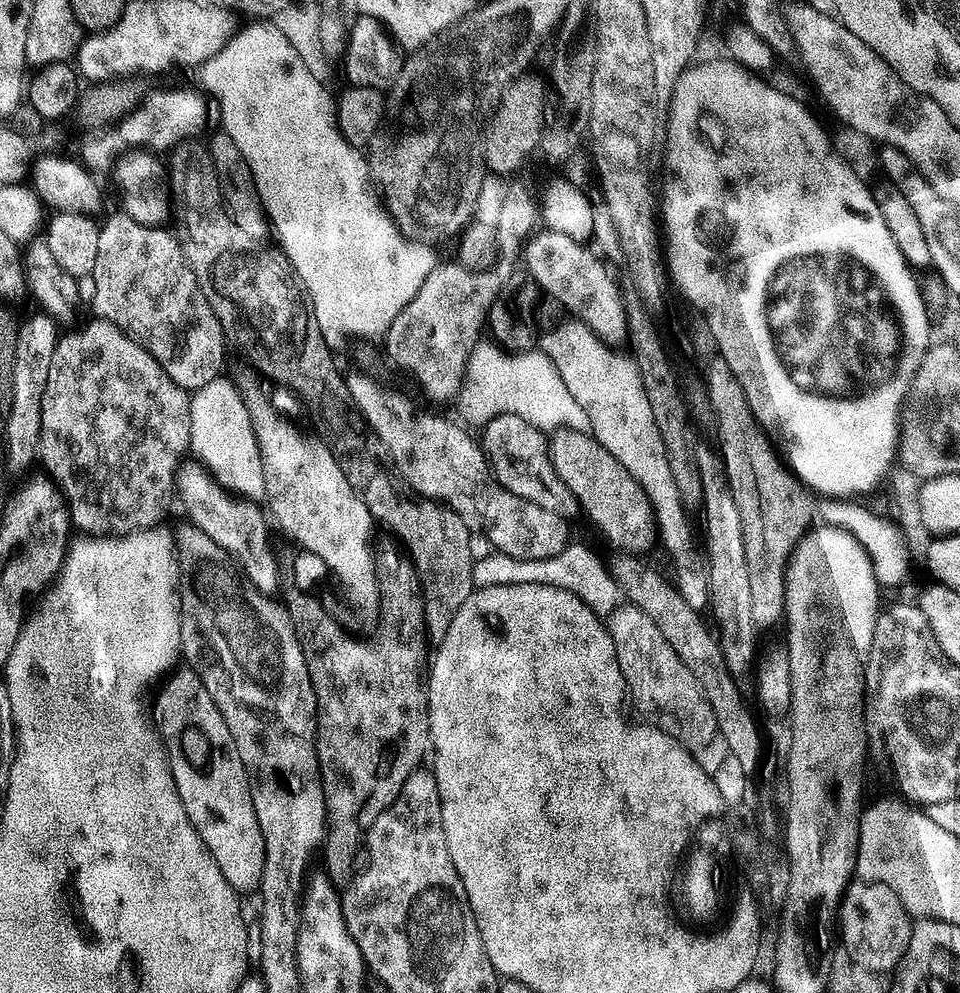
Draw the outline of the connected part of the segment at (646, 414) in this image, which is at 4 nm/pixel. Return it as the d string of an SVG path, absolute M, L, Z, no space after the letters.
M575 318L565 319L556 329L545 331L538 340L539 351L545 352L554 362L558 374L562 374L562 382L566 382L566 390L574 394L578 406L586 410L590 420L590 435L597 440L642 486L642 490L650 498L652 512L656 515L656 527L659 539L674 555L680 556L687 550L690 544L689 517L680 505L678 489L674 486L673 475L666 462L666 450L663 449L662 438L659 436L657 423L654 422L653 413L650 410L650 401L646 398L646 390L642 390L642 378L638 374L636 361L627 355L615 356L613 349L604 341L597 338L594 330L590 330L588 324Z

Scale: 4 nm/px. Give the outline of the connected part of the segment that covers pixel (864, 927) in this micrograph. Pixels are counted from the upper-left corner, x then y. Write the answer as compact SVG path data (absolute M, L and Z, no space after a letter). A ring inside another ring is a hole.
M849 883L838 909L838 940L844 943L847 959L866 970L885 974L895 969L908 949L913 921L890 886Z

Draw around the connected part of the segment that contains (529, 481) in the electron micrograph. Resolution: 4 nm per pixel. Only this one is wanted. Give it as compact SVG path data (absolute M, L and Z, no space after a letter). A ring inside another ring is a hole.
M502 414L484 426L482 433L482 447L492 474L510 494L518 494L569 522L581 515L578 498L570 494L570 486L558 478L558 470L548 450L549 437L544 432L514 414Z

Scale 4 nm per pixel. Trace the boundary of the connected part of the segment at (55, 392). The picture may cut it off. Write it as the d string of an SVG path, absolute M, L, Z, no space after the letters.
M97 318L90 319L88 325L69 336L61 335L56 342L54 358L50 358L50 375L46 378L46 391L42 394L42 420L39 455L48 467L47 473L56 481L65 500L68 501L68 515L71 523L76 524L84 534L93 534L102 538L107 534L127 534L138 532L141 528L155 528L161 523L164 516L164 503L174 492L176 483L176 469L185 459L184 451L189 451L192 439L190 438L190 392L178 386L174 379L166 374L166 370L144 349L138 342L128 337L118 326Z

